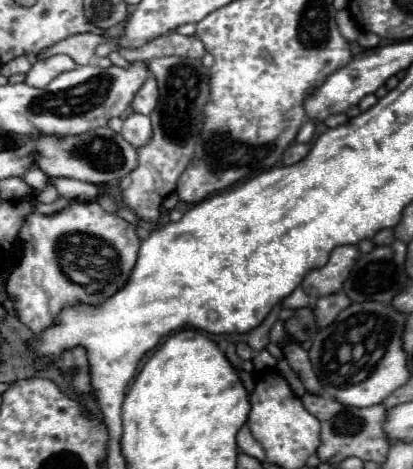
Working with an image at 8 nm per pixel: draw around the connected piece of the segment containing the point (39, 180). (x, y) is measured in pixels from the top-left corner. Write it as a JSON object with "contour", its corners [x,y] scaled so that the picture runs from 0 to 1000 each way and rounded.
{"contour":[[[75,358],[75,362],[56,375],[56,384],[61,384],[80,405],[99,405],[99,401],[109,401],[109,392],[119,388],[114,371],[104,371],[94,358]]]}

